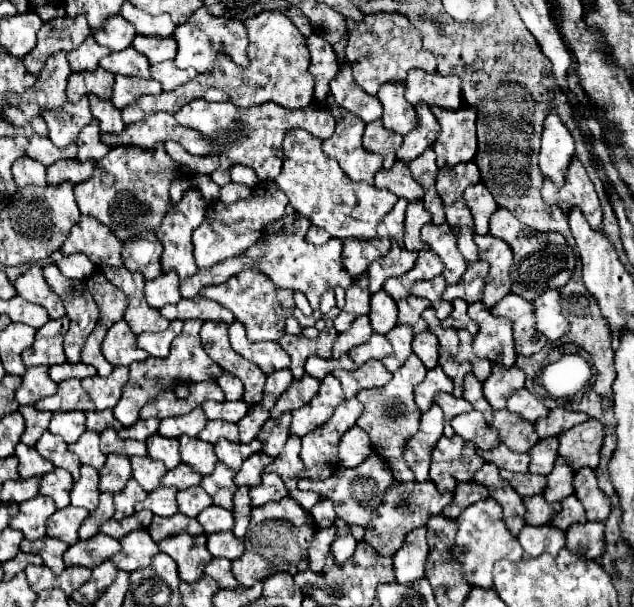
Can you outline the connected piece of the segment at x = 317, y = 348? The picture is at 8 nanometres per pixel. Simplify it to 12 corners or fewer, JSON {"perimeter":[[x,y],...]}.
{"perimeter":[[325,332],[317,338],[281,336],[281,348],[291,356],[289,370],[299,380],[305,360],[331,354]]}

